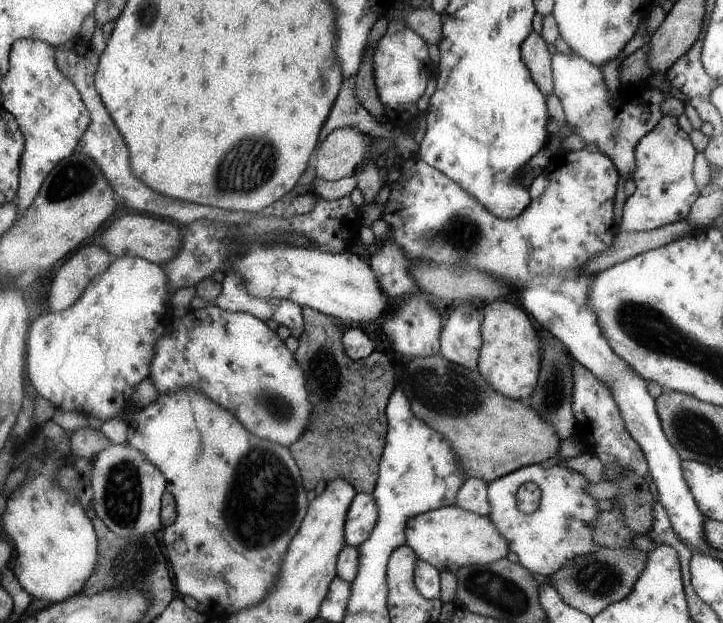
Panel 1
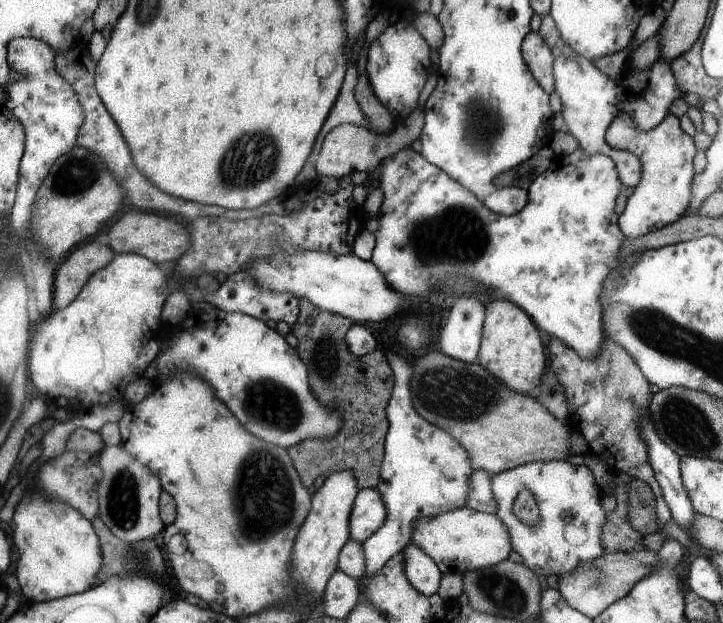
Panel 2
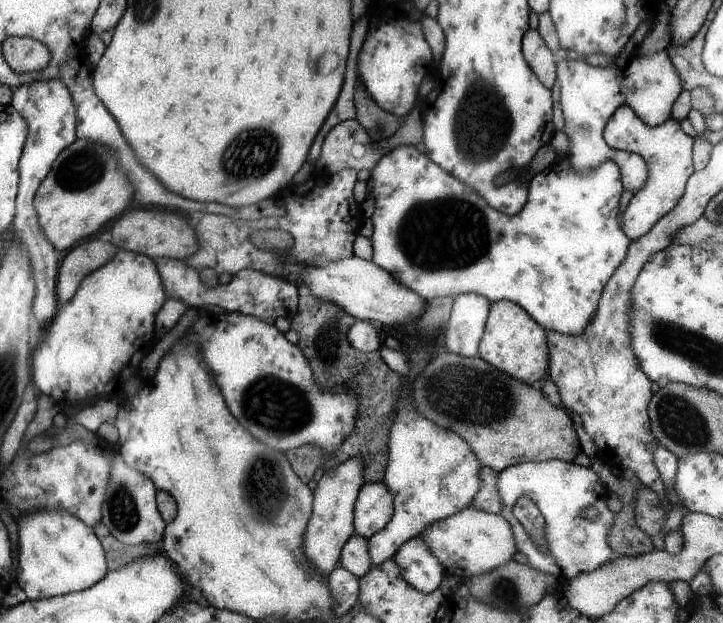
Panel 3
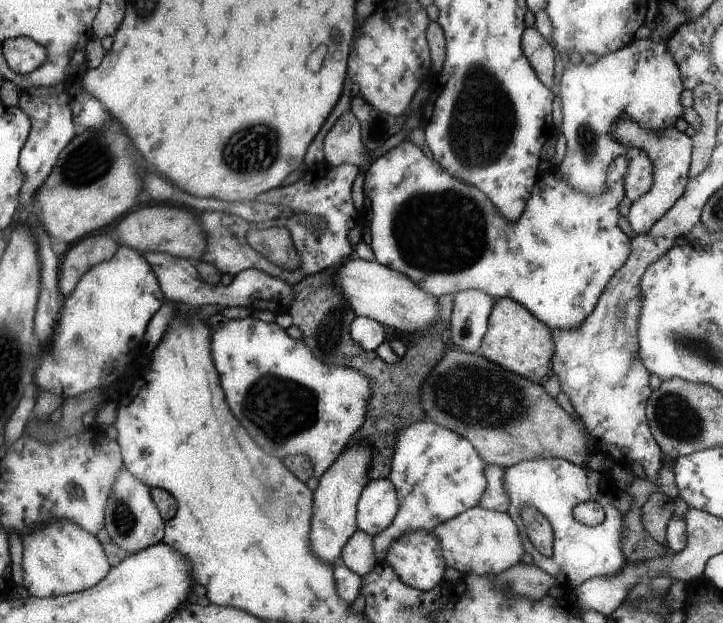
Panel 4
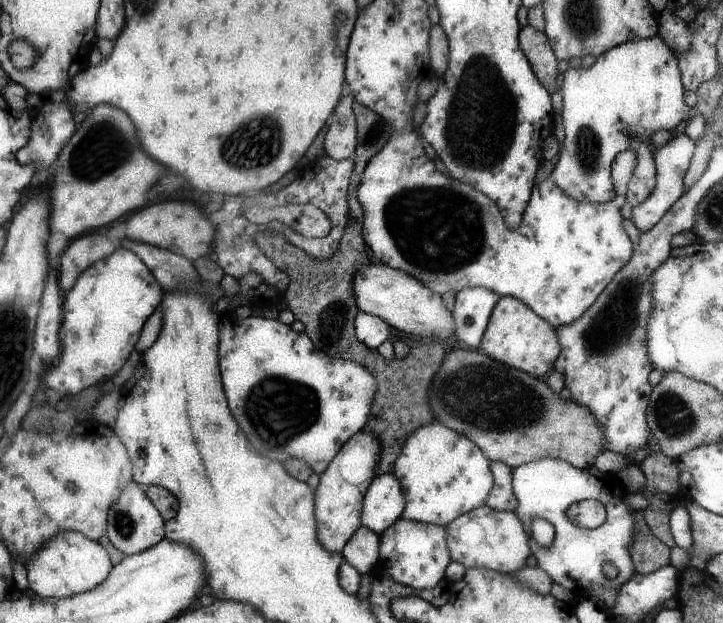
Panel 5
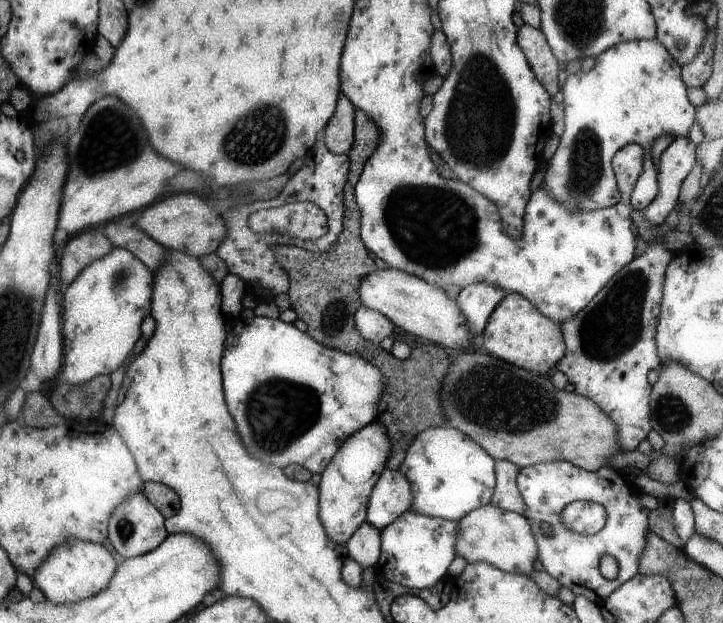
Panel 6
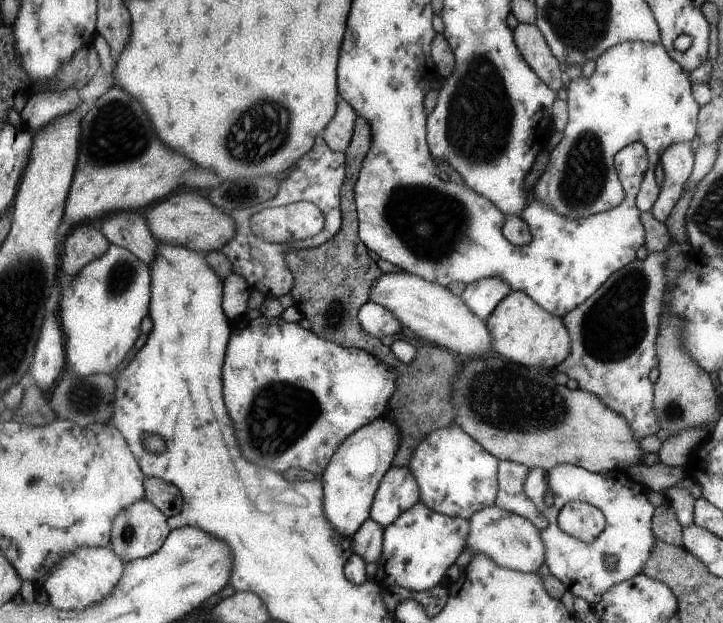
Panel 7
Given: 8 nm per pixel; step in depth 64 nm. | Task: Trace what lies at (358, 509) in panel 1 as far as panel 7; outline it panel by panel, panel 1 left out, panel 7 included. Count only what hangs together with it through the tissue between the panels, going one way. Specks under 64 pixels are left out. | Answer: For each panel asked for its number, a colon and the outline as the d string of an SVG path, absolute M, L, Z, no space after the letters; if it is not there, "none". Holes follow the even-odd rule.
2: M377 488L359 490L349 516L349 540L365 542L375 530L383 526L387 518L387 508L381 500Z
3: M385 482L363 484L355 500L353 512L355 512L353 518L355 534L369 540L373 534L383 530L389 524L391 516L395 514L393 498L387 490L387 484Z
4: M389 478L369 480L357 502L357 530L377 536L385 530L399 510L399 498Z
5: M393 474L375 476L363 496L361 526L383 534L405 510L405 494L399 480Z
6: M383 470L367 500L365 522L373 524L377 530L383 530L399 514L409 510L411 504L413 494L405 474L399 470Z
7: M391 466L385 472L385 476L383 476L383 480L381 480L377 492L375 492L369 518L373 522L379 522L385 528L399 514L403 514L411 506L415 506L421 500L419 496L421 494L419 494L417 480L409 472L409 468Z

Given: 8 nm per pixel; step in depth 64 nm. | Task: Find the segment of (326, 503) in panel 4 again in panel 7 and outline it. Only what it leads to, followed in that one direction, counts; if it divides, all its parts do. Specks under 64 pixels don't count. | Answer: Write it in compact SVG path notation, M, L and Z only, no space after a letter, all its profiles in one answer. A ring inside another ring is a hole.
M381 416L367 426L355 430L355 434L349 434L335 454L331 456L331 462L327 462L327 468L323 470L323 514L331 522L333 530L347 542L359 526L369 518L375 492L385 476L385 472L393 466L393 458L399 448L397 438L397 426L389 422L389 418Z

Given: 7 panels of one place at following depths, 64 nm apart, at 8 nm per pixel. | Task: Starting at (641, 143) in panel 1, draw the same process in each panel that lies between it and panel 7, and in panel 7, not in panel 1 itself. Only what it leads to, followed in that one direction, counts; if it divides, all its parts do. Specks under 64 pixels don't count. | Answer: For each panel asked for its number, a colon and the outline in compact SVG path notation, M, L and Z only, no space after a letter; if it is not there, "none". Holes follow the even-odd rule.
2: M625 112L615 116L615 122L609 122L605 130L605 142L611 148L617 150L629 150L633 152L641 162L641 176L633 190L633 194L627 198L625 210L619 216L617 224L625 238L637 240L649 232L661 230L663 226L669 226L677 222L683 214L687 214L687 206L691 200L691 180L695 176L693 156L697 154L697 146L693 138L689 138L679 128L677 116L665 116L655 128L641 132L633 126L631 116Z
3: M619 106L615 114L611 116L611 120L605 124L603 140L607 142L607 146L615 150L639 154L647 162L647 168L649 168L645 186L635 196L631 196L623 212L623 222L621 222L623 234L631 242L635 242L637 238L647 234L651 228L655 228L655 224L663 220L663 216L669 216L669 212L673 212L677 202L681 202L681 198L685 196L687 180L695 172L693 138L685 136L673 118L669 118L665 124L657 128L649 128L635 116L635 112L629 106Z
4: M619 116L609 130L609 138L617 140L619 144L627 146L627 148L639 148L641 152L645 152L645 156L649 156L651 164L653 164L653 184L647 190L647 194L643 194L639 200L635 200L629 208L627 220L635 232L635 236L645 234L653 228L653 224L663 218L669 208L673 208L673 204L685 194L685 186L689 182L689 166L691 166L691 152L693 152L693 138L685 136L683 132L677 132L675 126L667 128L667 130L659 130L651 132L641 128L637 122L629 120L627 116Z
5: M673 132L671 136L673 138L665 146L661 146L659 150L653 152L653 162L655 162L655 170L657 170L657 176L655 176L657 182L655 182L653 194L649 194L649 198L645 202L641 202L639 206L635 206L631 210L631 214L633 214L631 222L635 224L637 230L641 230L641 234L645 234L647 230L651 230L669 212L669 208L683 196L683 192L685 192L683 180L685 180L685 174L689 170L691 158L695 154L695 142L689 140L685 134Z
6: M675 138L661 152L657 172L659 192L655 200L641 212L653 226L661 226L669 218L671 210L675 210L679 202L681 184L695 166L695 150L697 146L689 142L689 138Z
7: M687 142L673 144L661 154L659 162L661 162L665 180L649 212L653 214L655 220L663 224L683 194L683 184L687 184L687 178L695 164L695 152L691 152L691 144Z

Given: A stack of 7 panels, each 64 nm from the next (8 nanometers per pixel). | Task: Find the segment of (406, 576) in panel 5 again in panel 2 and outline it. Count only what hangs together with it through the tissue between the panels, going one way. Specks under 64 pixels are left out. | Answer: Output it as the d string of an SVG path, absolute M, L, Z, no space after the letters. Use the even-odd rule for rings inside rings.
M407 544L401 550L401 554L405 560L405 576L411 582L411 586L423 596L437 594L439 580L441 580L441 568L425 552L421 552L419 546Z

